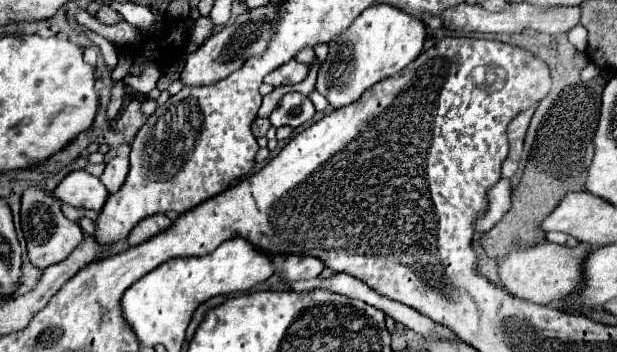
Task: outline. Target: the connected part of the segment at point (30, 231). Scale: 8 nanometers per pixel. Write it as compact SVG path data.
M29 187L23 193L21 201L21 231L27 241L27 257L37 269L47 269L51 265L57 265L69 257L77 245L83 241L83 231L75 221L69 221L61 213L61 203L51 195L37 187Z

